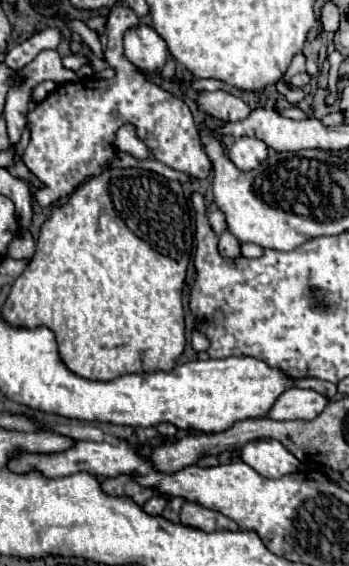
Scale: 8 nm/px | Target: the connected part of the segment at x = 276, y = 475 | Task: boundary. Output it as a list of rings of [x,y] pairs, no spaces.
[[[260,439],[244,445],[242,461],[268,479],[280,479],[282,475],[296,473],[302,467],[302,463],[274,439]]]

